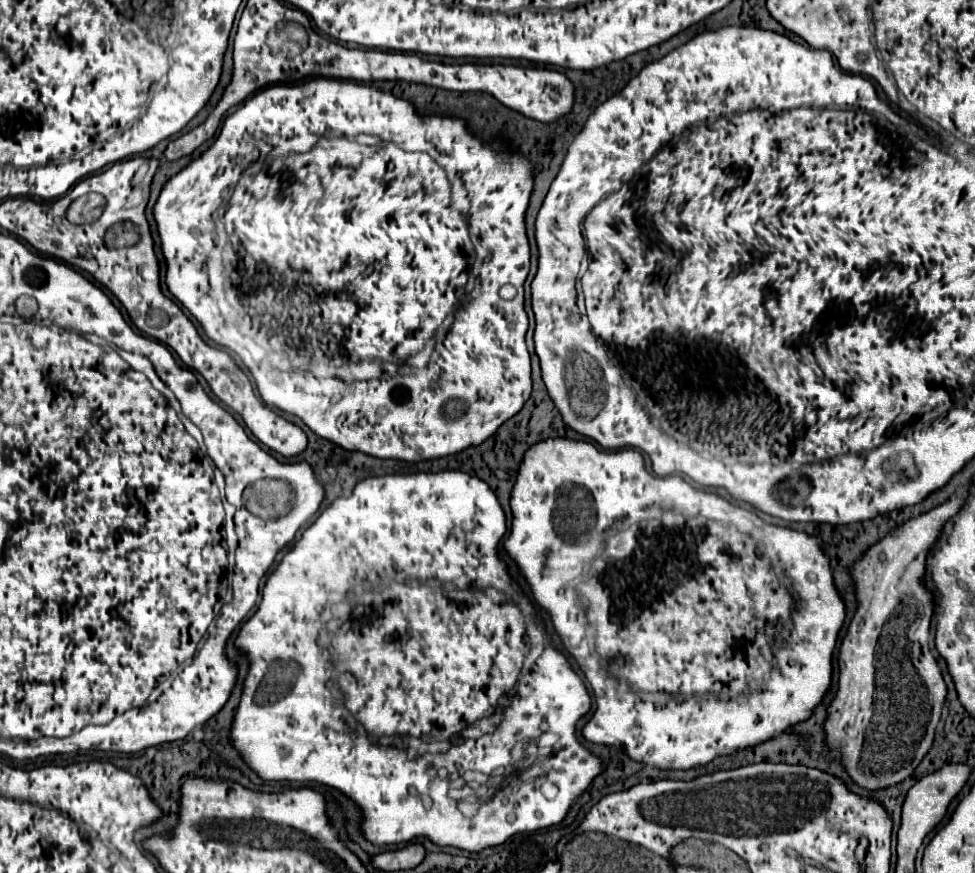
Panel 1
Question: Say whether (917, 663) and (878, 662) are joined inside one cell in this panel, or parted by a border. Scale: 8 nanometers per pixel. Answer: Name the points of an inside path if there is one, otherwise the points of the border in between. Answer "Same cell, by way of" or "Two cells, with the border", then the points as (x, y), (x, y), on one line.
Same cell, by way of (914, 659)

